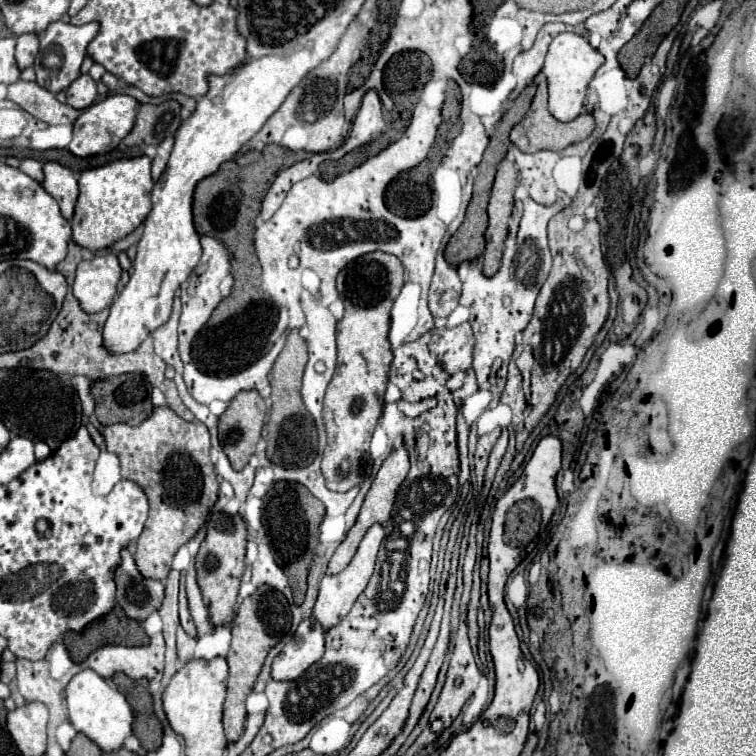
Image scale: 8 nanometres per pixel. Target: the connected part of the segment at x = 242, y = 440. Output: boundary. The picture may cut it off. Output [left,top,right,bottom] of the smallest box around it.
[219,391,267,471]

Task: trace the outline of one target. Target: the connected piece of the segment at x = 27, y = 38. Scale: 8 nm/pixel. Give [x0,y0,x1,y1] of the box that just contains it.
[15,33,39,69]

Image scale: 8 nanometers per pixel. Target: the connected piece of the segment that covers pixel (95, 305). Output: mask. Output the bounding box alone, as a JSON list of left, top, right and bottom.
[73,253,121,313]

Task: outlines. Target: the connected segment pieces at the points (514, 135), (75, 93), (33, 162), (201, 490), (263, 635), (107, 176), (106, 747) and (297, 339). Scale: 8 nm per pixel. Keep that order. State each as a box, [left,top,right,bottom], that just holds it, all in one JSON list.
[[511,81,595,153],[67,75,97,111],[19,159,43,183],[103,407,219,581],[223,585,291,741],[71,155,151,253],[67,669,133,753],[267,329,317,469]]

